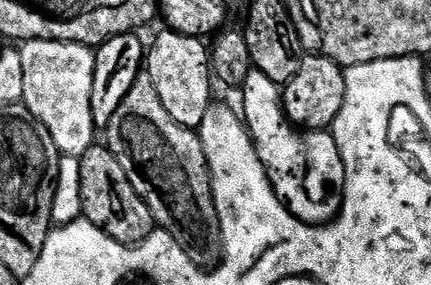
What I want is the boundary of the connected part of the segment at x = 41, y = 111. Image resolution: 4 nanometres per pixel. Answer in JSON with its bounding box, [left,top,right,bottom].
[19,39,97,156]

